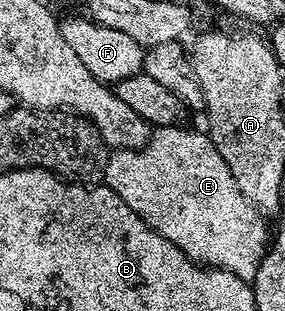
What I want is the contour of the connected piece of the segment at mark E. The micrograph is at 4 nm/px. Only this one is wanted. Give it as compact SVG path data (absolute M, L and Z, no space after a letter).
M158 127L152 133L146 147L138 151L117 149L110 154L108 187L179 250L252 284L267 250L266 220L235 185L227 161L208 134L177 132L173 127Z

